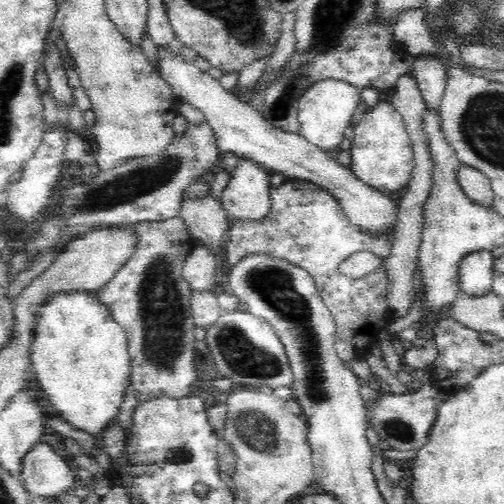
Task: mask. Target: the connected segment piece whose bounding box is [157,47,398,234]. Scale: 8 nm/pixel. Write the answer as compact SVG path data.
M177 47L170 50L162 48L160 50L160 62L158 69L162 79L166 80L166 83L172 86L176 96L180 96L189 101L189 103L197 108L200 113L204 113L206 120L208 121L209 128L216 139L219 151L224 153L231 153L236 156L240 161L248 160L254 162L267 170L277 173L285 174L289 179L298 178L302 180L310 181L314 184L320 184L322 188L325 188L330 194L334 195L334 198L342 205L342 210L346 213L350 222L357 224L360 228L363 228L370 234L380 234L380 232L388 232L388 228L395 230L395 225L398 220L398 213L396 204L388 196L380 193L378 189L363 183L356 178L356 175L352 173L352 169L346 169L341 166L337 160L330 159L330 156L321 150L318 146L308 142L302 135L295 132L286 132L281 128L274 126L269 120L264 118L261 112L256 111L250 103L246 104L242 102L236 95L227 92L222 86L219 80L215 80L209 72L202 72L194 63L184 62L182 56L178 54Z

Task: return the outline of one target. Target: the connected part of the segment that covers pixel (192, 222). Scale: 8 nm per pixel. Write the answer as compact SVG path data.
M211 195L181 204L181 219L186 223L194 240L212 250L222 246L223 236L230 224L221 201Z

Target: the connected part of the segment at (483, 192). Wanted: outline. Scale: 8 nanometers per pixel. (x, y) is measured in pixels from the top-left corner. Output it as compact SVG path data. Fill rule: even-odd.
M460 164L456 172L456 180L462 190L476 203L484 208L493 206L493 188L491 180L477 168Z

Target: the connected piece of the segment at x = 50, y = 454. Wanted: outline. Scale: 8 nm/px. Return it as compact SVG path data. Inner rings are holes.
M40 441L23 460L21 480L31 496L52 498L72 492L78 483L74 470L63 456Z

